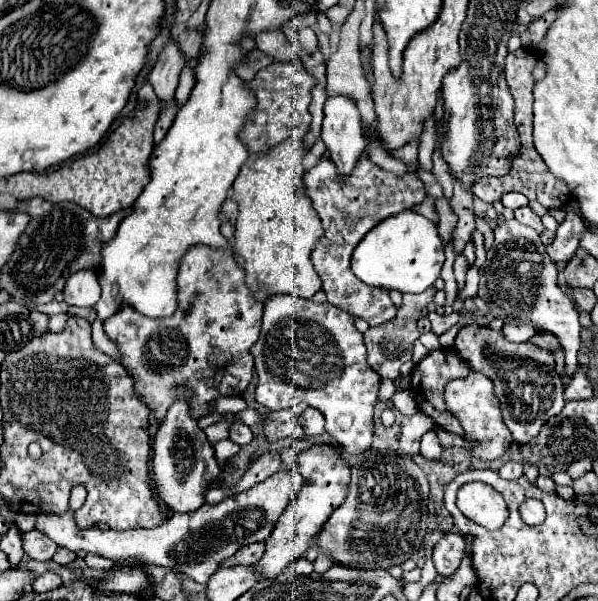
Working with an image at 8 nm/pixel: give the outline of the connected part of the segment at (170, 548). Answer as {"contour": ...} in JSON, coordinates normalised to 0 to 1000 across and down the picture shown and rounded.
{"contour":[[[465,784],[445,800],[425,807],[415,817],[405,817],[391,827],[381,827],[361,840],[338,840],[331,850],[288,857],[281,867],[258,880],[221,880],[221,884],[167,884],[164,877],[134,880],[124,870],[122,854],[134,845],[144,829],[144,817],[135,807],[124,812],[119,824],[119,844],[104,857],[60,857],[60,880],[84,894],[97,910],[110,910],[117,917],[144,917],[164,920],[187,930],[197,940],[214,937],[244,937],[244,940],[271,940],[281,947],[294,947],[298,953],[324,963],[328,970],[348,970],[348,963],[365,950],[368,937],[391,923],[401,910],[445,900],[458,880],[458,870],[485,840],[488,827],[502,814],[498,784]]]}

